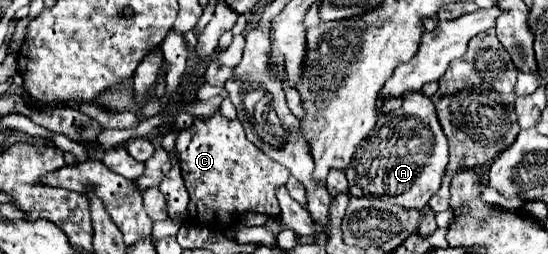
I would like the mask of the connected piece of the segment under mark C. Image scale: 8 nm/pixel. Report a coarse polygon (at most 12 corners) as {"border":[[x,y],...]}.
{"border":[[216,113],[176,135],[188,221],[278,215],[290,177]]}

